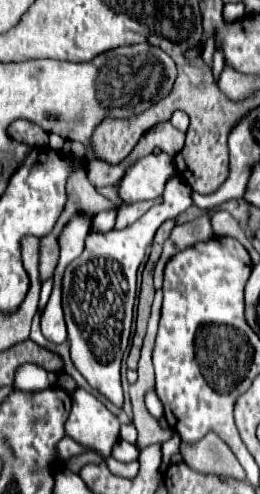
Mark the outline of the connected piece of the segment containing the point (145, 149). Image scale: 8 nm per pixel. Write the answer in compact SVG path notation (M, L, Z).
M160 122L150 128L138 142L138 156L150 154L156 146L170 156L175 156L184 146L185 133L180 132L170 122Z

